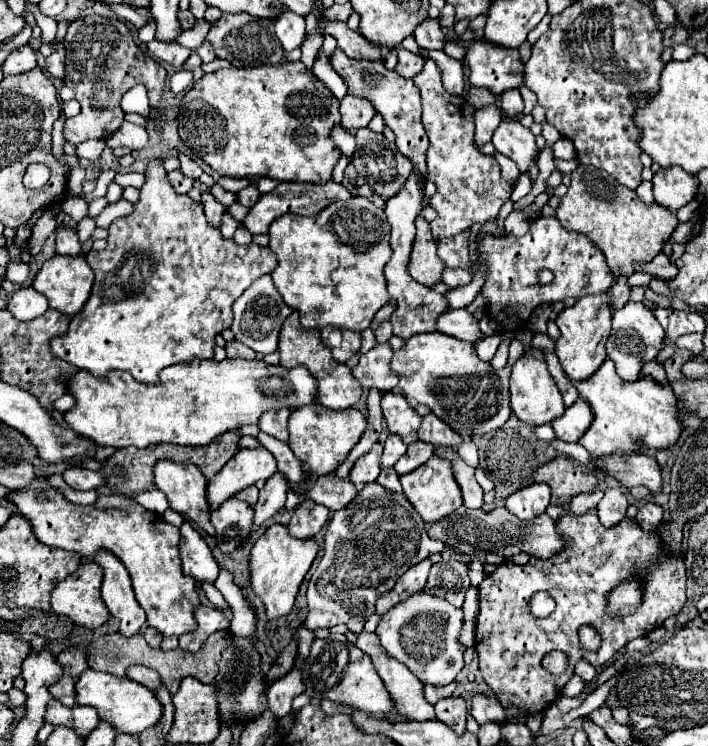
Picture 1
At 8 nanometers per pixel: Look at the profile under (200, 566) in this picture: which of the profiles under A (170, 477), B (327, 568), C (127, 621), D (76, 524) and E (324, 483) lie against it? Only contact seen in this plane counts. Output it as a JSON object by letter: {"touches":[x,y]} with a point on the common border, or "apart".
{"A":{"touches":[192,523]},"B":"apart","C":"apart","D":{"touches":[181,560]},"E":"apart"}

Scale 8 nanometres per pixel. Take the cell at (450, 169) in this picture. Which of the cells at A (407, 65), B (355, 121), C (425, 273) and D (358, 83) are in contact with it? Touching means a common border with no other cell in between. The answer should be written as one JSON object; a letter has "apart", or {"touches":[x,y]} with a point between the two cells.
{"A":{"touches":[422,69]},"B":"apart","C":{"touches":[431,233]},"D":{"touches":[423,127]}}

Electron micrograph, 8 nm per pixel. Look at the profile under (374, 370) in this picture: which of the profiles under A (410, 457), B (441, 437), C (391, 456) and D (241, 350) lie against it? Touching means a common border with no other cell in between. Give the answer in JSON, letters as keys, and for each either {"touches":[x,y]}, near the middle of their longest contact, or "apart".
{"A":"apart","B":"apart","C":"apart","D":"apart"}

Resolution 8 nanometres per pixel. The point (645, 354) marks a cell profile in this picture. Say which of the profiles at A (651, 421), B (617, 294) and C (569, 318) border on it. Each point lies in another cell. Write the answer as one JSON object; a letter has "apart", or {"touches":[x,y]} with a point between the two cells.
{"A":{"touches":[618,373]},"B":{"touches":[622,307]},"C":{"touches":[609,335]}}

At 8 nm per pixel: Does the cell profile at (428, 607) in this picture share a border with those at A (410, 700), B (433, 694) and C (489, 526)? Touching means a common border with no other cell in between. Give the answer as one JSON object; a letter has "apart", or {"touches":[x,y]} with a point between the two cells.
{"A":{"touches":[397,659]},"B":{"touches":[439,685]},"C":"apart"}

